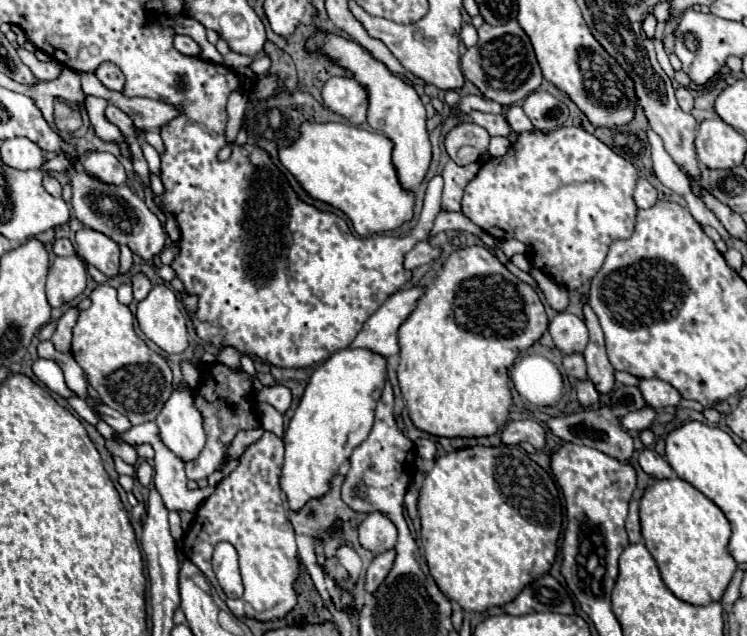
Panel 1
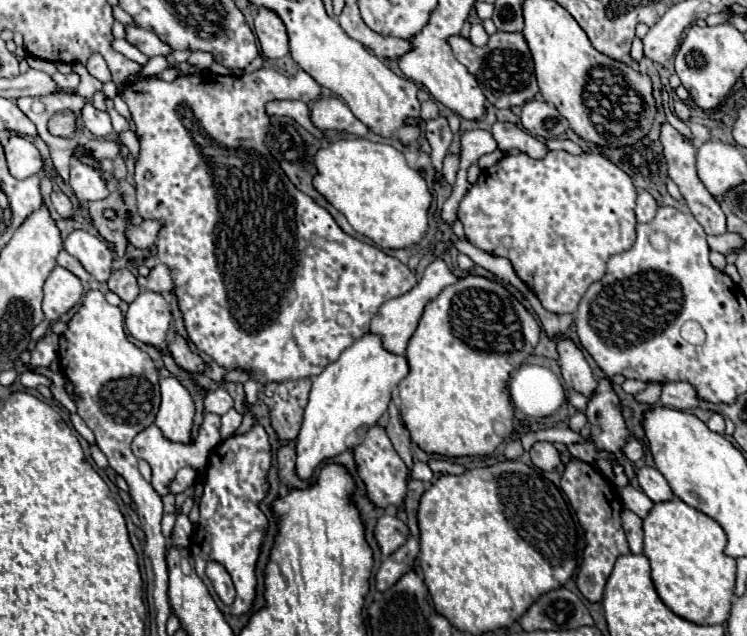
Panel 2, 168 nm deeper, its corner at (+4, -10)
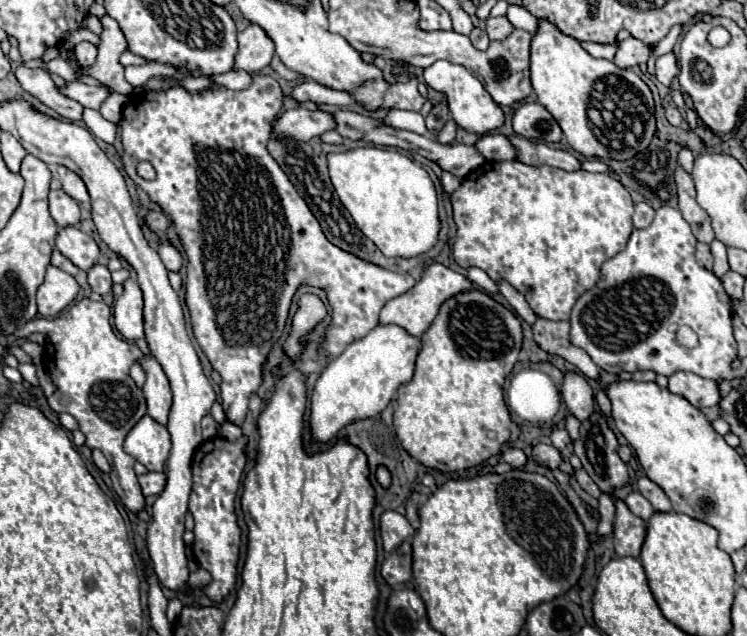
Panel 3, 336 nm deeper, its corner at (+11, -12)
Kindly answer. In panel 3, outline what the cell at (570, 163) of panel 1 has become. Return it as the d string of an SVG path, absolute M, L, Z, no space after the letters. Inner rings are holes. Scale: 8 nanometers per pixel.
M519 160L485 162L451 194L457 240L453 258L461 268L477 266L495 282L505 280L525 296L533 312L547 320L569 320L577 298L599 280L601 264L619 254L633 230L633 202L621 182L609 174L565 172L549 166L527 166Z

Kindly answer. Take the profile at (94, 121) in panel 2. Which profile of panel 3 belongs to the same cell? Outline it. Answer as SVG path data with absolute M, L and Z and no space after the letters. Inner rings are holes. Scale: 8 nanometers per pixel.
M19 64L15 68L15 78L19 80L19 84L25 92L29 92L37 100L41 100L51 110L55 110L61 118L71 120L71 122L81 122L83 106L77 104L75 100L69 100L65 94L61 94L61 90L51 80L49 72L39 70L39 68L31 70L31 68Z

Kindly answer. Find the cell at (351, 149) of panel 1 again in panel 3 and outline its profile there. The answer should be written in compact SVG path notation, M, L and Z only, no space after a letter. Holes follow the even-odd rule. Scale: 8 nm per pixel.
M355 148L351 152L329 154L329 176L335 186L337 196L341 198L343 206L351 212L357 228L375 242L375 246L385 256L397 258L413 258L419 254L429 252L439 238L441 220L437 208L437 192L435 184L429 178L427 170L415 164L411 158L399 154L397 150L383 150L383 148Z

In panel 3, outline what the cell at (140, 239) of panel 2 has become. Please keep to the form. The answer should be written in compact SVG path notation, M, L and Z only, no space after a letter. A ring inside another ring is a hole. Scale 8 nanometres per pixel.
M149 212L145 220L147 220L149 228L151 228L155 234L163 234L163 232L167 232L167 228L171 226L169 218L167 218L163 212Z

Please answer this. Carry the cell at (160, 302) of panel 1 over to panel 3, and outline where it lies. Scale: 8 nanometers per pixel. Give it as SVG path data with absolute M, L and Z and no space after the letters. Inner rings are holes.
M133 276L123 282L123 294L115 302L113 318L115 328L127 340L143 338L143 294Z

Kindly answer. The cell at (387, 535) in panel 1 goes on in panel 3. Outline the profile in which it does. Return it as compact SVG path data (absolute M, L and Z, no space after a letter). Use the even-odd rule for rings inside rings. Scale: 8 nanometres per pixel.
M387 510L383 516L381 516L381 538L383 538L383 550L385 552L391 552L395 550L405 538L413 536L415 530L413 526L409 524L409 520L399 514L399 512L393 512L393 510Z

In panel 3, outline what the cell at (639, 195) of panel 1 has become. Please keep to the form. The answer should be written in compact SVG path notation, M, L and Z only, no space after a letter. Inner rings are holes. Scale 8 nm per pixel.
M645 202L635 204L633 226L635 226L635 228L647 228L647 226L653 222L653 216L655 216L655 210L653 210L649 204L645 204Z

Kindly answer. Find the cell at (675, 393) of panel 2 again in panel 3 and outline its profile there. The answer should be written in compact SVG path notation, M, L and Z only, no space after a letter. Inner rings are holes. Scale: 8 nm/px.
M675 372L669 376L669 390L685 396L697 408L715 406L721 400L717 380L707 380L691 372Z

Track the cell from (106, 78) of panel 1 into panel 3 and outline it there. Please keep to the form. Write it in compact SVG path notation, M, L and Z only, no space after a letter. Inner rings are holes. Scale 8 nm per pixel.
M79 42L73 50L75 50L81 66L91 66L97 58L97 46L93 46L91 42Z

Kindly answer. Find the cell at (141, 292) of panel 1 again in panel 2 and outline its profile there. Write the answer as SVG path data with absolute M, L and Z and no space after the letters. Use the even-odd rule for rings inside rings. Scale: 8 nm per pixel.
M128 268L122 270L114 270L110 280L108 280L108 288L112 292L116 292L124 302L134 302L136 296L140 294L140 286L138 286L138 278L136 274L132 274Z

